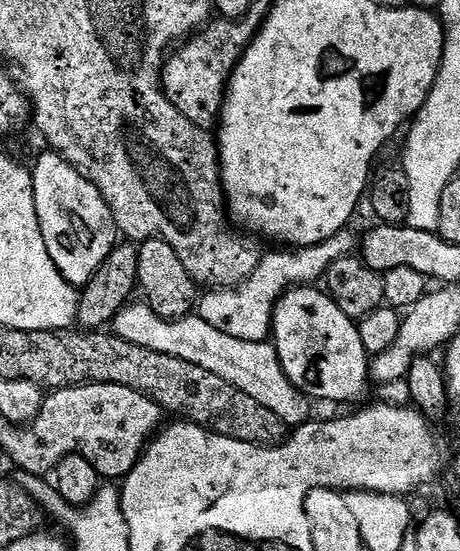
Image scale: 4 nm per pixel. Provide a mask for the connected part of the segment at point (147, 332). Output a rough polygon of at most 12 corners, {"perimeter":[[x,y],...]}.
{"perimeter":[[126,304],[115,335],[203,366],[287,426],[311,401],[272,343],[242,342],[190,314]]}

